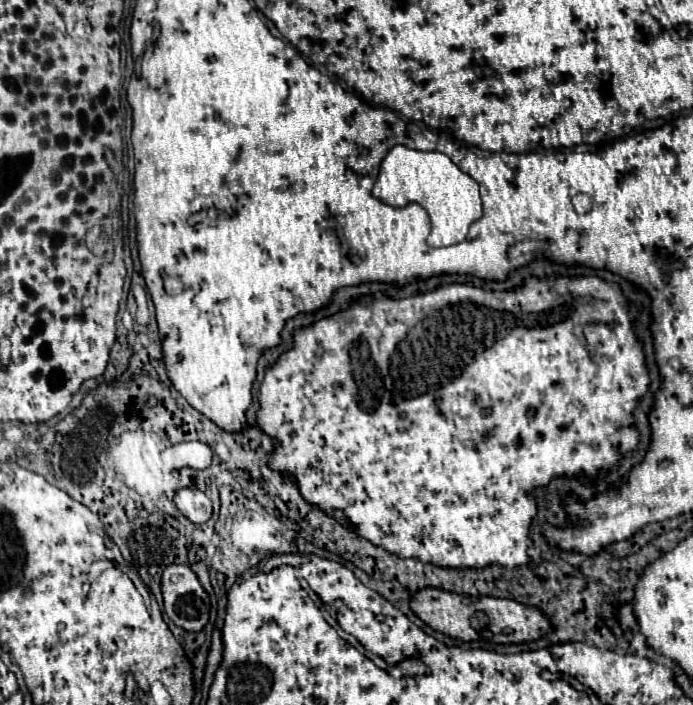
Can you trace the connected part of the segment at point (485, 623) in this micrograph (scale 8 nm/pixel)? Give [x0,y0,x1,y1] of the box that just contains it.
[410,588,548,644]

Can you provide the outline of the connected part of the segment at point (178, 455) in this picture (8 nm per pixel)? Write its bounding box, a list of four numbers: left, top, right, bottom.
[162,440,212,470]

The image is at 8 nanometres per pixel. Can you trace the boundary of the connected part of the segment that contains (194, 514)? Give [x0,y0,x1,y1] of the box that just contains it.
[174,488,212,524]

